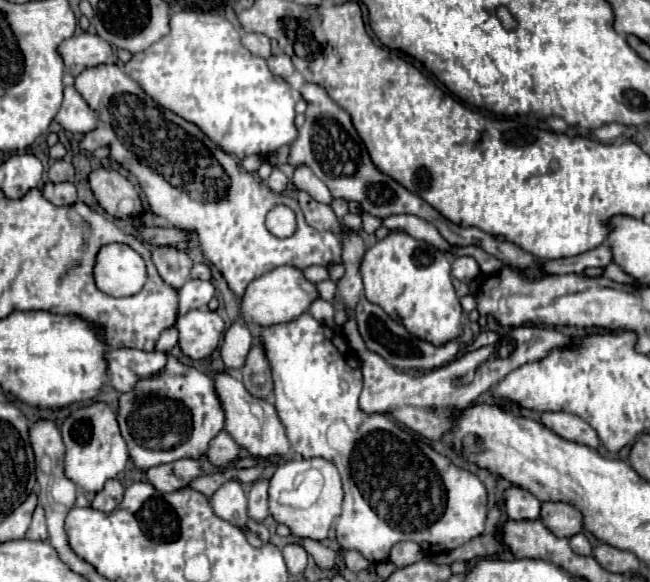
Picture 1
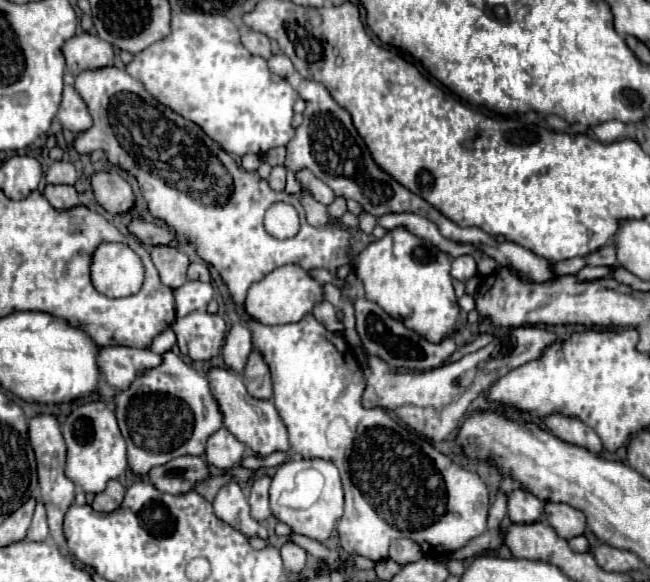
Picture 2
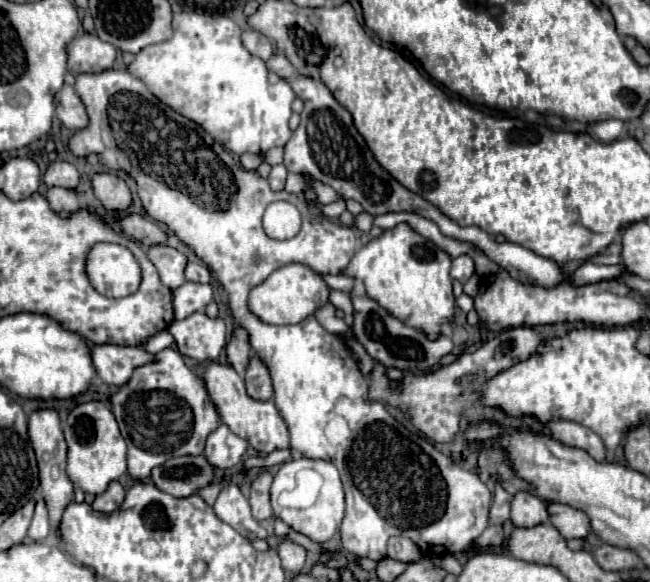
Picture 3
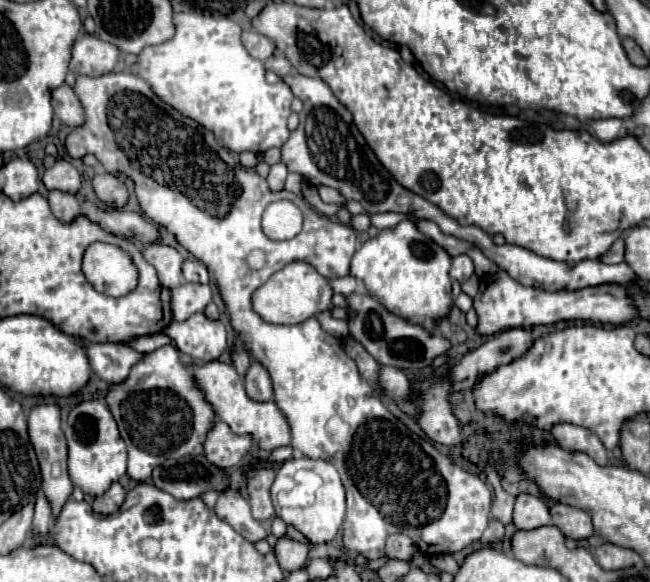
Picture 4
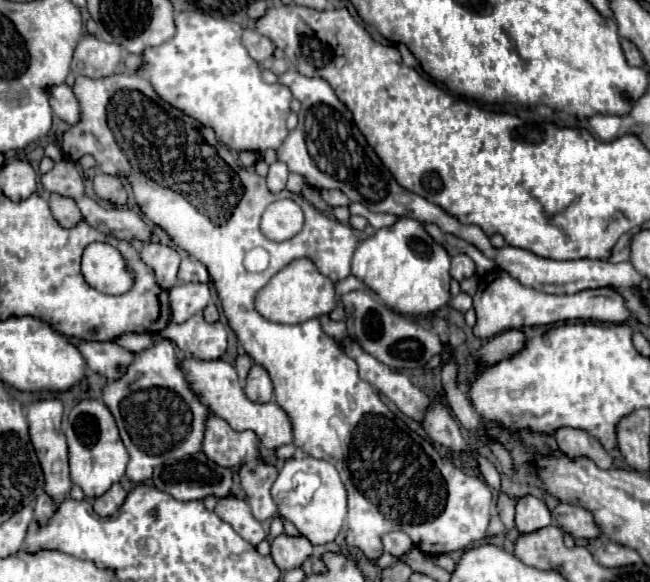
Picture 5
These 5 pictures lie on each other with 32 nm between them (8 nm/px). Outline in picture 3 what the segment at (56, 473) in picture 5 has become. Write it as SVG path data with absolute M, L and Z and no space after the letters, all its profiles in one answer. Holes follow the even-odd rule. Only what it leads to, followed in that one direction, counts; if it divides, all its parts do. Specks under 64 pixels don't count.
M38 408L30 414L28 418L28 436L32 442L32 448L36 452L38 458L38 468L40 468L40 488L44 494L44 500L48 504L48 512L50 512L50 522L52 528L58 528L58 522L62 518L62 512L66 508L68 502L72 502L72 494L74 494L74 486L68 480L66 474L66 440L64 434L60 430L60 418L58 412L54 408Z

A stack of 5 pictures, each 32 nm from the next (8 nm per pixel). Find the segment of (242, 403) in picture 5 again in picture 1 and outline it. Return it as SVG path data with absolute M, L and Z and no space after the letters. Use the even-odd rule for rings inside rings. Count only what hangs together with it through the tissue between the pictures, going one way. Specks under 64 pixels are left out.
M218 372L214 374L214 388L216 394L222 402L222 410L226 414L224 420L224 430L242 446L246 448L252 456L260 456L260 458L268 458L272 454L288 454L290 452L290 442L284 430L284 424L280 422L276 408L262 400L262 398L254 398L252 394L248 394L248 390L244 388L244 384L236 378L232 378L228 372Z

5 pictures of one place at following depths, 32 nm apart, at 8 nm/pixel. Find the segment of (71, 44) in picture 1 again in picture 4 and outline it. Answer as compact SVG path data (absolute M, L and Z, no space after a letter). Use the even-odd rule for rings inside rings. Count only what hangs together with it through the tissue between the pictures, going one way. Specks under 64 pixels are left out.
M84 34L76 40L72 48L70 70L84 76L104 76L116 70L120 60L120 48L108 44L92 34Z

